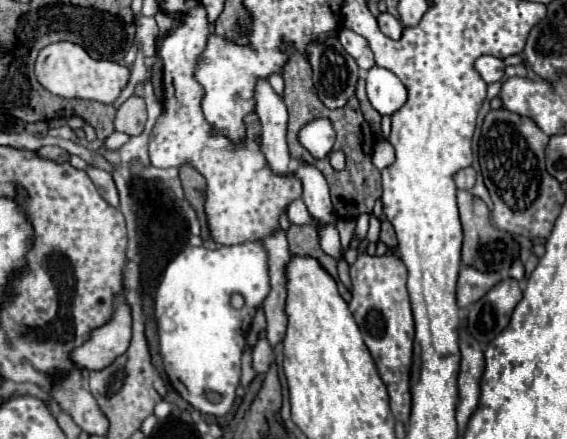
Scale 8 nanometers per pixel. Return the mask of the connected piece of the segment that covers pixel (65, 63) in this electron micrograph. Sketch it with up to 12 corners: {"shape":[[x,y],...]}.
{"shape":[[73,42],[45,46],[35,76],[51,94],[113,104],[125,64]]}

